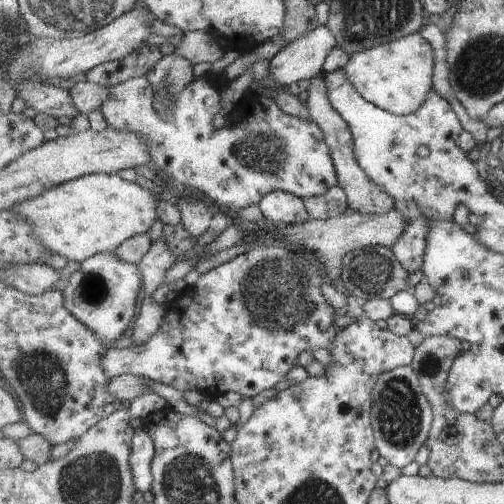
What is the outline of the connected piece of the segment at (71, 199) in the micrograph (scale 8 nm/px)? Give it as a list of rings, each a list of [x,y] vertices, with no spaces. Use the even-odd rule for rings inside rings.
[[[105,173],[87,175],[83,178],[60,184],[43,192],[35,200],[27,200],[13,208],[15,214],[21,214],[29,224],[35,224],[35,237],[47,246],[49,252],[58,254],[67,260],[83,263],[98,254],[115,253],[116,250],[130,238],[147,234],[149,228],[157,224],[155,202],[158,200],[153,192],[141,188],[139,184],[123,180],[119,176]]]

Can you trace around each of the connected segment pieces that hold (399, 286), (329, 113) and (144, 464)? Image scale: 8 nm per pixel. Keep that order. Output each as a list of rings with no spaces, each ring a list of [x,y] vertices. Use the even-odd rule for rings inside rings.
[[[367,246],[349,252],[343,260],[343,268],[337,285],[346,294],[354,296],[360,307],[371,299],[391,300],[398,292],[411,290],[409,289],[409,272],[395,258],[391,247],[387,246]]]
[[[325,72],[312,78],[311,84],[307,89],[308,100],[305,103],[309,110],[309,116],[323,130],[324,139],[330,148],[334,168],[338,174],[339,186],[345,191],[352,210],[363,214],[375,214],[375,216],[387,214],[387,212],[391,212],[394,209],[395,200],[387,194],[387,190],[377,186],[357,162],[354,153],[355,140],[353,130],[344,116],[331,104],[329,82],[328,74]]]
[[[144,430],[134,434],[133,451],[131,452],[131,470],[134,472],[135,488],[143,495],[151,494],[154,476],[152,463],[155,458],[154,440],[150,432]]]

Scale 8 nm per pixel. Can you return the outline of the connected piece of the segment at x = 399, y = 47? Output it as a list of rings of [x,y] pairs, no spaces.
[[[415,33],[389,44],[381,44],[350,56],[343,68],[347,80],[371,104],[395,113],[397,116],[415,114],[427,102],[434,89],[435,50],[422,34]]]

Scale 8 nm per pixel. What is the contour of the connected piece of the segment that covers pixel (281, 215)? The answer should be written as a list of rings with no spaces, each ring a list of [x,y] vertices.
[[[284,190],[270,191],[261,202],[260,209],[273,223],[303,224],[312,218],[306,202]]]

